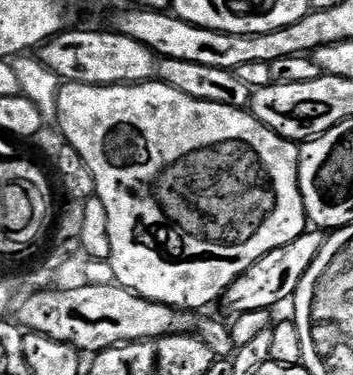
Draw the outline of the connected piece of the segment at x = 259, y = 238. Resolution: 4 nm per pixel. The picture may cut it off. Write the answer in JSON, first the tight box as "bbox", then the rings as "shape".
{"bbox":[56,81,308,312],"shape":[[[161,81],[117,83],[115,87],[63,82],[58,91],[56,127],[74,146],[76,153],[84,157],[88,169],[92,169],[96,198],[104,201],[104,209],[108,209],[108,241],[112,241],[109,261],[115,274],[114,283],[135,291],[140,297],[177,307],[180,311],[201,312],[201,307],[206,307],[217,299],[219,302],[232,285],[232,281],[236,281],[240,273],[252,269],[252,265],[256,265],[260,257],[272,253],[272,249],[280,249],[296,241],[296,237],[308,230],[304,197],[298,184],[299,144],[265,127],[249,110],[212,101],[200,101],[196,97],[188,97],[188,93],[180,93],[180,89],[172,89],[172,85]]]}

